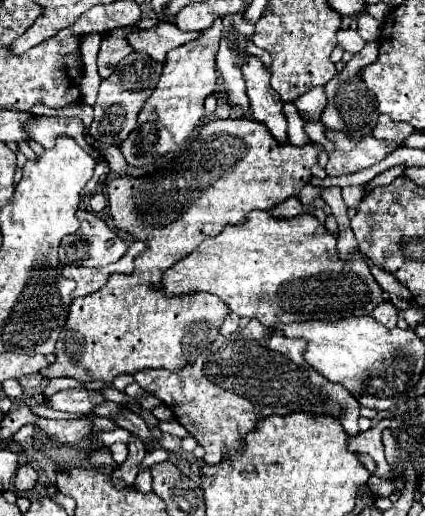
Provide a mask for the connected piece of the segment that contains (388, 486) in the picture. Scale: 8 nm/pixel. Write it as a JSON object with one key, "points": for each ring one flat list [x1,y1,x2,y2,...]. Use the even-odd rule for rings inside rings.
{"points":[[376,475,370,476,367,485,372,493,379,497,389,497,395,490,401,490,404,487,404,479,397,478,386,480]]}

